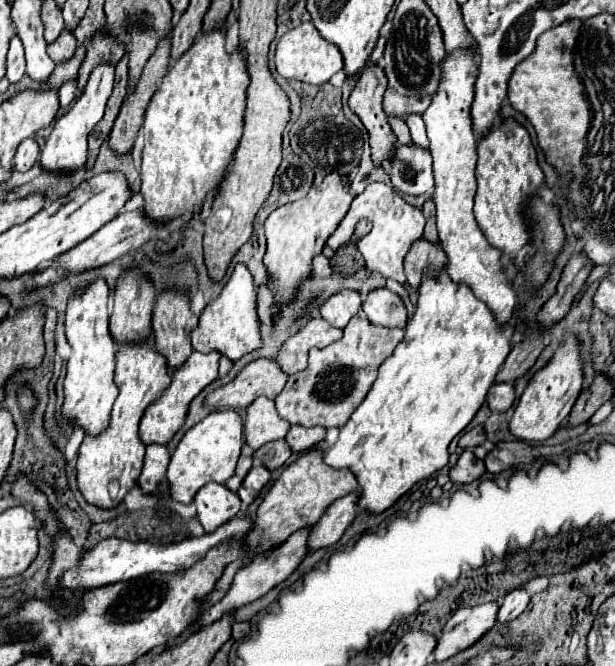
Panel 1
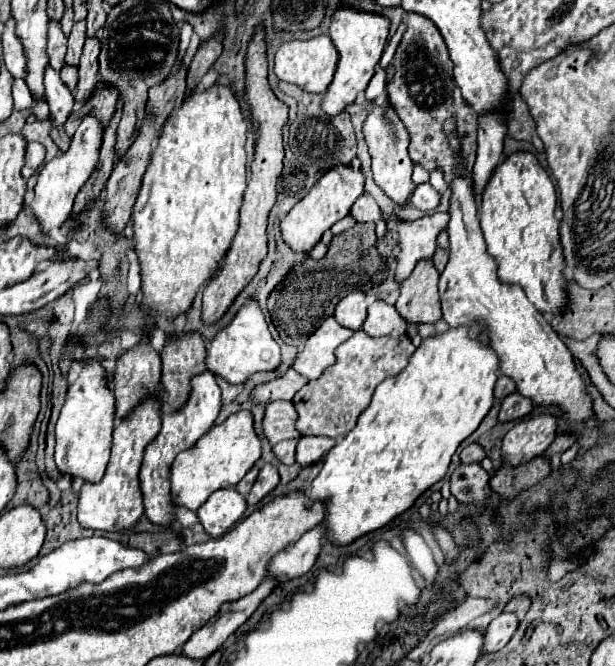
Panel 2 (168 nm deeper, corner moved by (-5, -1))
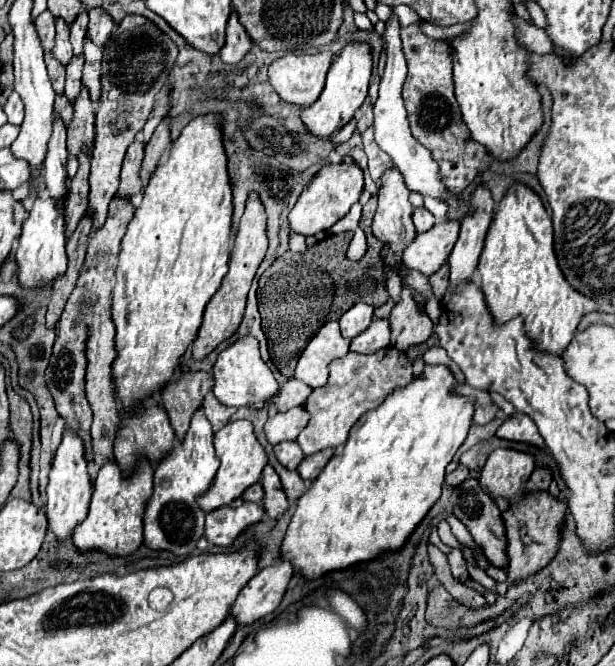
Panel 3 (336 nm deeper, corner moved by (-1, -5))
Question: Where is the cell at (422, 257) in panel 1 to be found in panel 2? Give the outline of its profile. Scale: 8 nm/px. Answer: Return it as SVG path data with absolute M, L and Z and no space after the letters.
M431 260L419 262L411 276L401 284L401 294L395 304L407 322L437 322L441 320L441 300L437 292L439 272Z

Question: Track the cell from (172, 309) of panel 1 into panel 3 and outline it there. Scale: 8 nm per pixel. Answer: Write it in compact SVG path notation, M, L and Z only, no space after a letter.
M181 372L179 380L165 386L161 404L169 416L177 440L183 440L195 410L201 408L203 398L211 392L213 376L207 372Z

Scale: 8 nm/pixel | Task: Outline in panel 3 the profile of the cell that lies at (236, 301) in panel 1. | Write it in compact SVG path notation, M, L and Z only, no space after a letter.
M251 336L235 342L233 346L229 346L227 350L223 350L219 354L219 358L217 358L215 366L213 366L213 378L215 378L213 394L217 396L217 400L221 404L233 406L233 408L241 408L243 406L243 408L261 410L279 394L279 384L273 378L273 374L267 368L267 364L261 360L259 344Z

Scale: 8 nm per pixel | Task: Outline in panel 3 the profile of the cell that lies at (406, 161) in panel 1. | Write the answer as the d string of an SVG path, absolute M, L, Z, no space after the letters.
M415 208L413 222L415 222L417 232L427 232L427 230L431 230L431 226L437 224L437 220L433 218L433 214L429 210L425 210L425 208Z

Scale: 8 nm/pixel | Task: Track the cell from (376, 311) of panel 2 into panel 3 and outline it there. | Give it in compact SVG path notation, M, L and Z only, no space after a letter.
M375 320L367 330L363 330L359 336L351 340L351 352L373 354L381 348L387 348L389 338L391 338L389 320Z

